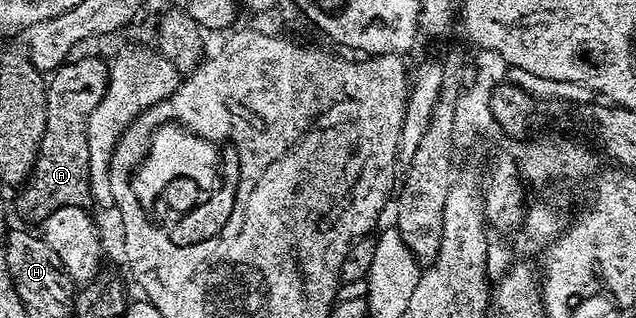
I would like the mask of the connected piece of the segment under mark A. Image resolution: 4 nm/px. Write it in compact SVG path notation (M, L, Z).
M75 58L65 61L47 83L46 132L32 175L19 191L20 206L32 218L41 217L40 202L87 207L93 201L88 171L87 122L107 90L110 66L100 58Z

